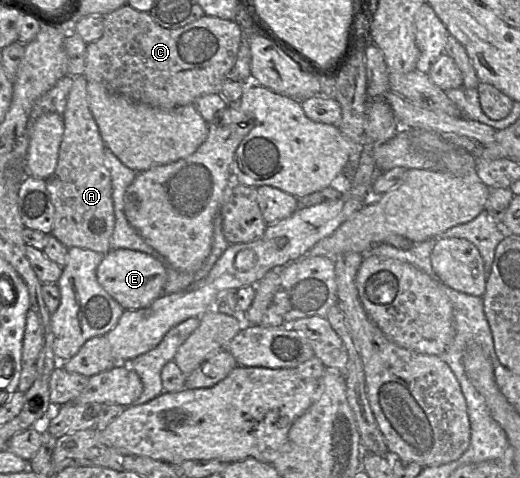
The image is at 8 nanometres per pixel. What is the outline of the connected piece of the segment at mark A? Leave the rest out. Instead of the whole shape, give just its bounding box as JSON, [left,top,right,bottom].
[46,75,116,254]

